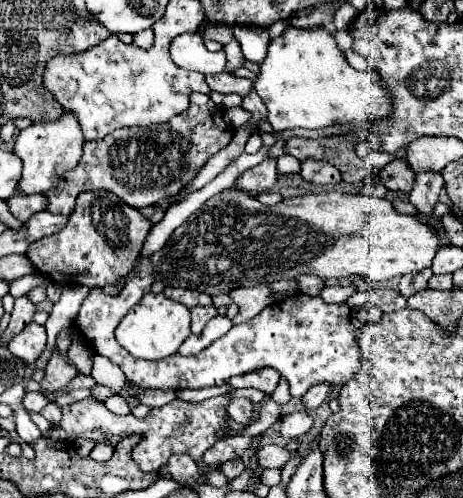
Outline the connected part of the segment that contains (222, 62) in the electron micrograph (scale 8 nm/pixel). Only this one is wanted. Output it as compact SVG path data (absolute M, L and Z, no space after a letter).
M183 33L173 39L171 43L171 55L177 65L183 65L185 69L199 71L199 73L223 73L227 65L225 51L211 53L207 51L201 35L195 33Z

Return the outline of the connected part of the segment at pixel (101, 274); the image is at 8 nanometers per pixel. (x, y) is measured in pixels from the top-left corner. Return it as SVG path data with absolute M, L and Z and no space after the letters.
M83 191L61 233L35 241L25 253L35 269L59 285L107 285L129 273L139 257L143 241L151 229L151 221L125 205L113 193Z

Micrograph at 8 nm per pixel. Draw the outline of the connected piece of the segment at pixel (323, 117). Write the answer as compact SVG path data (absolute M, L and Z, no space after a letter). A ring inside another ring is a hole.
M287 27L281 37L271 39L267 57L259 65L255 91L269 109L273 133L287 127L319 129L333 123L347 123L353 127L349 137L353 143L359 143L369 135L375 119L389 115L389 93L383 83L377 83L377 79L379 75L375 71L355 71L347 63L345 55L337 49L333 31L329 27ZM313 79L319 79L319 91L311 91Z

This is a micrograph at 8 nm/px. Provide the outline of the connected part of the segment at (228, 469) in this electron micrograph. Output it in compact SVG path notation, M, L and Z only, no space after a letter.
M235 459L235 461L227 461L227 463L223 463L219 469L221 469L229 479L235 479L237 475L241 475L241 473L243 473L245 465L243 465L243 461L241 461L241 459Z

